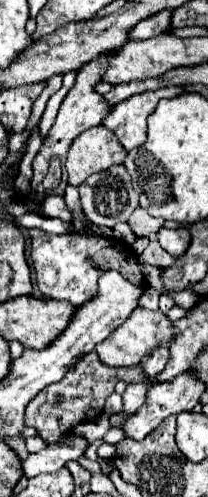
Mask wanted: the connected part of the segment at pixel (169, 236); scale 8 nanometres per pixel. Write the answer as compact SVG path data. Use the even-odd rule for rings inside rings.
M162 228L158 232L158 242L174 258L180 258L188 250L192 238L190 238L188 228Z

